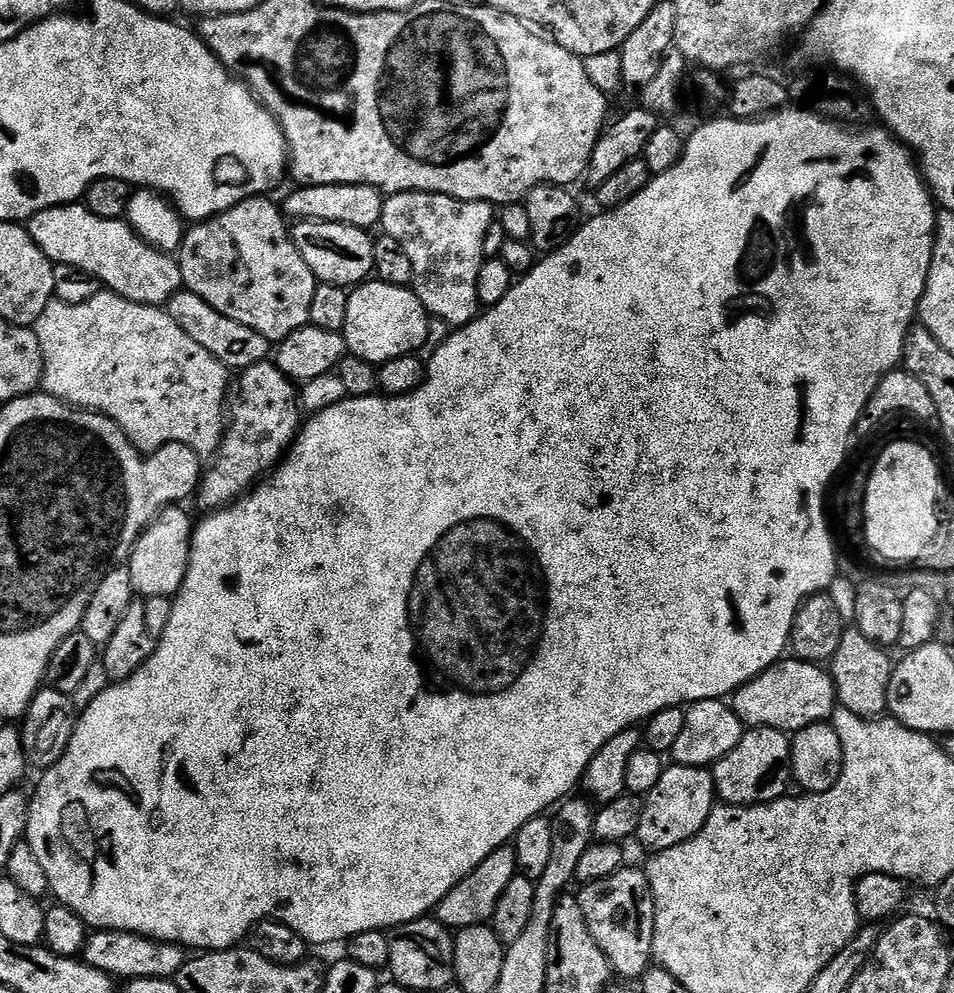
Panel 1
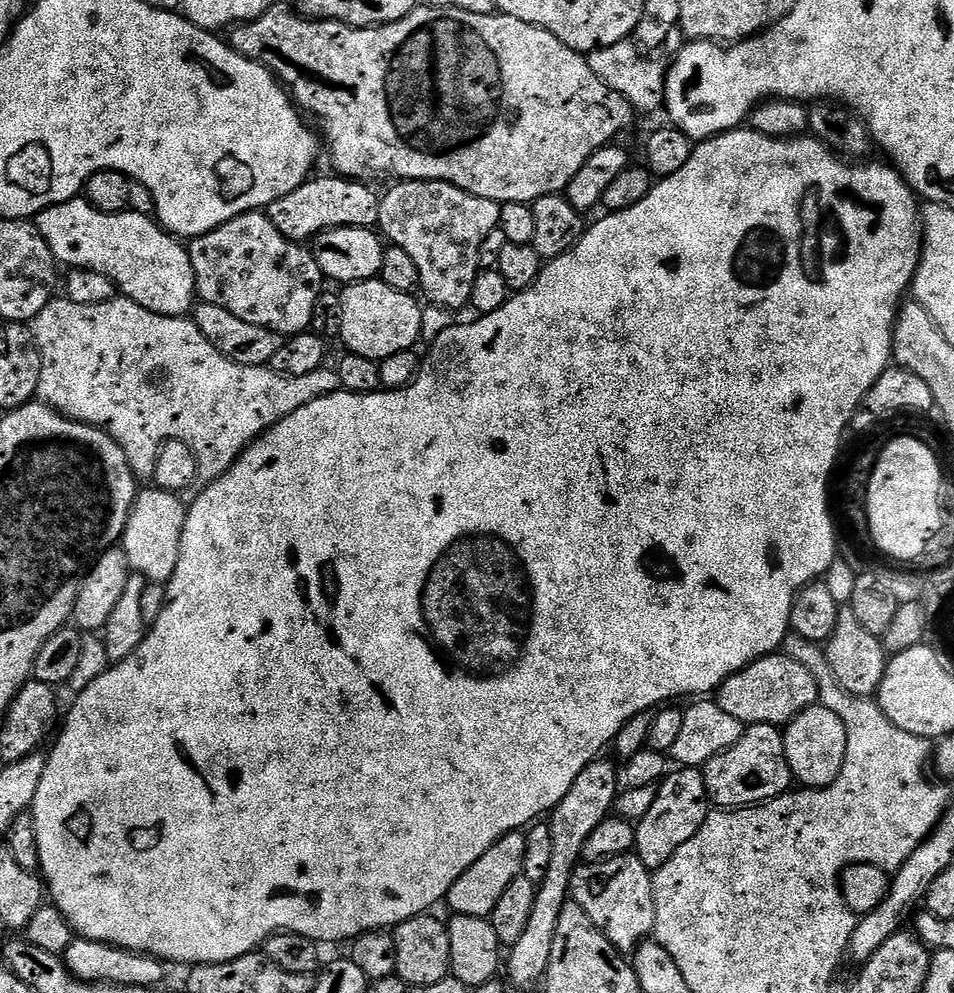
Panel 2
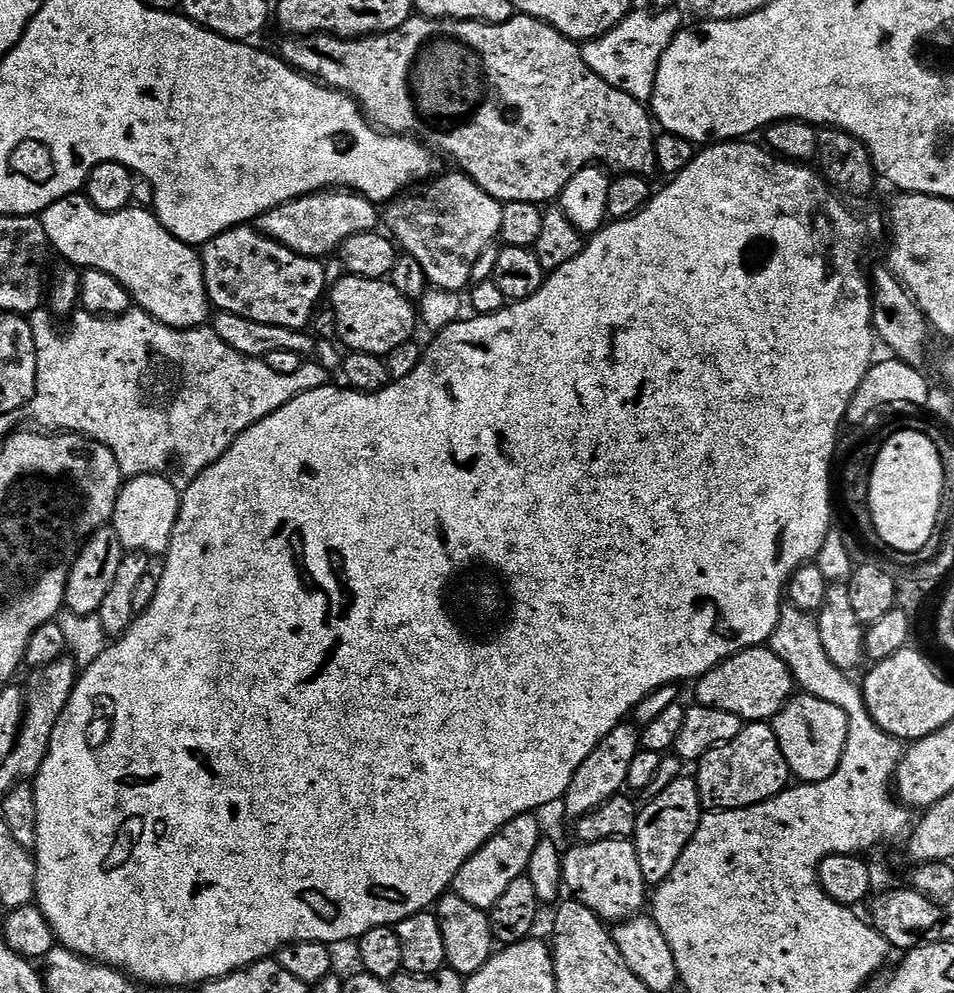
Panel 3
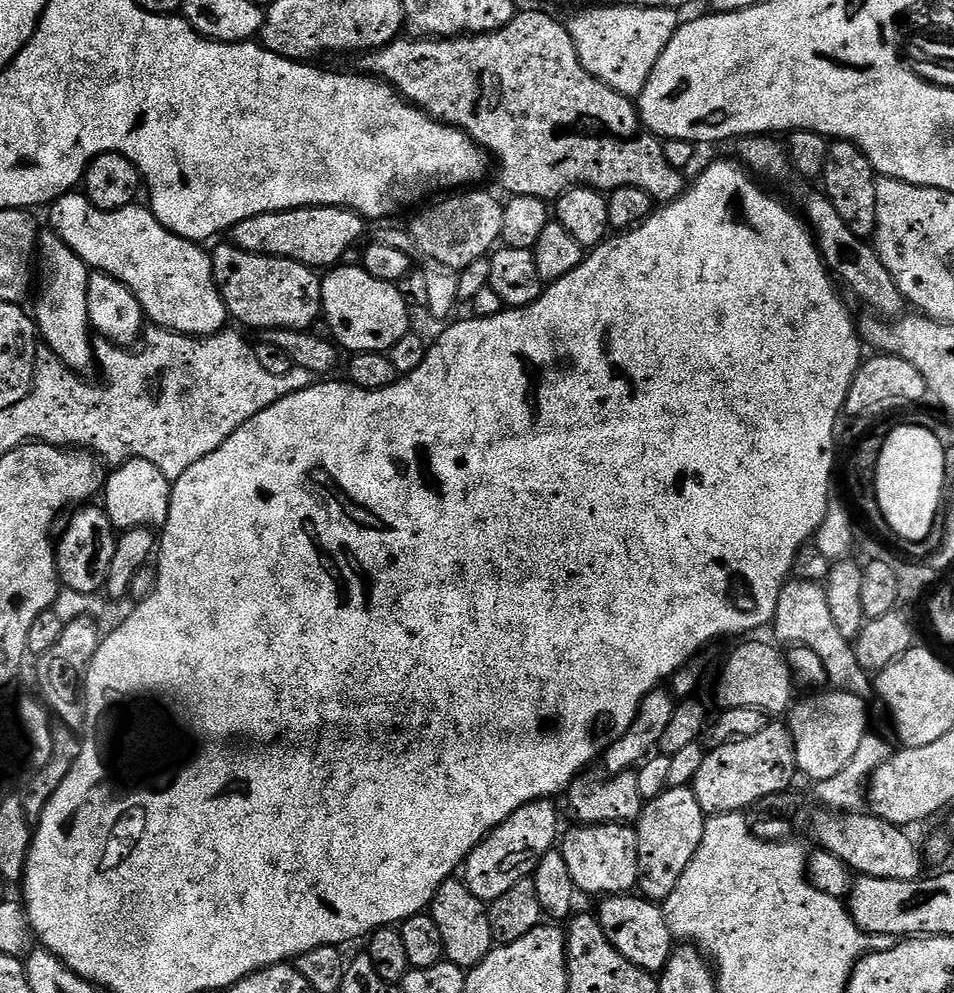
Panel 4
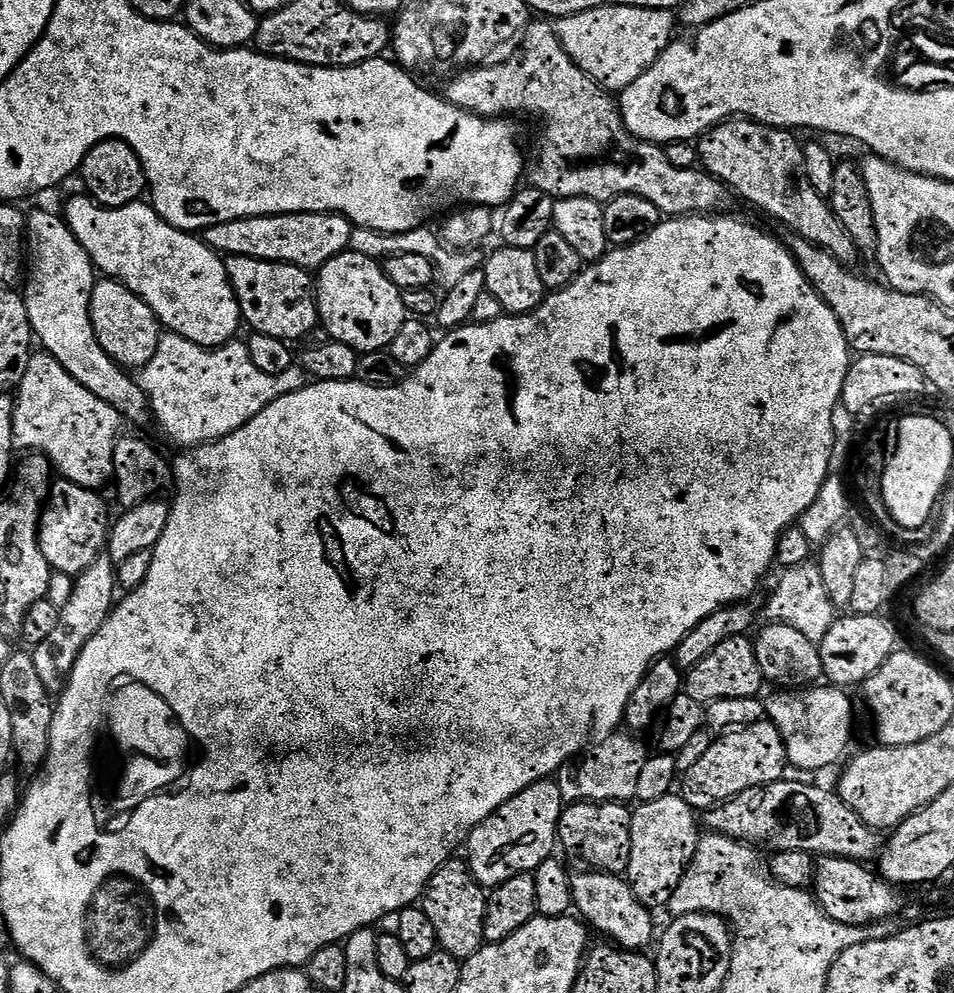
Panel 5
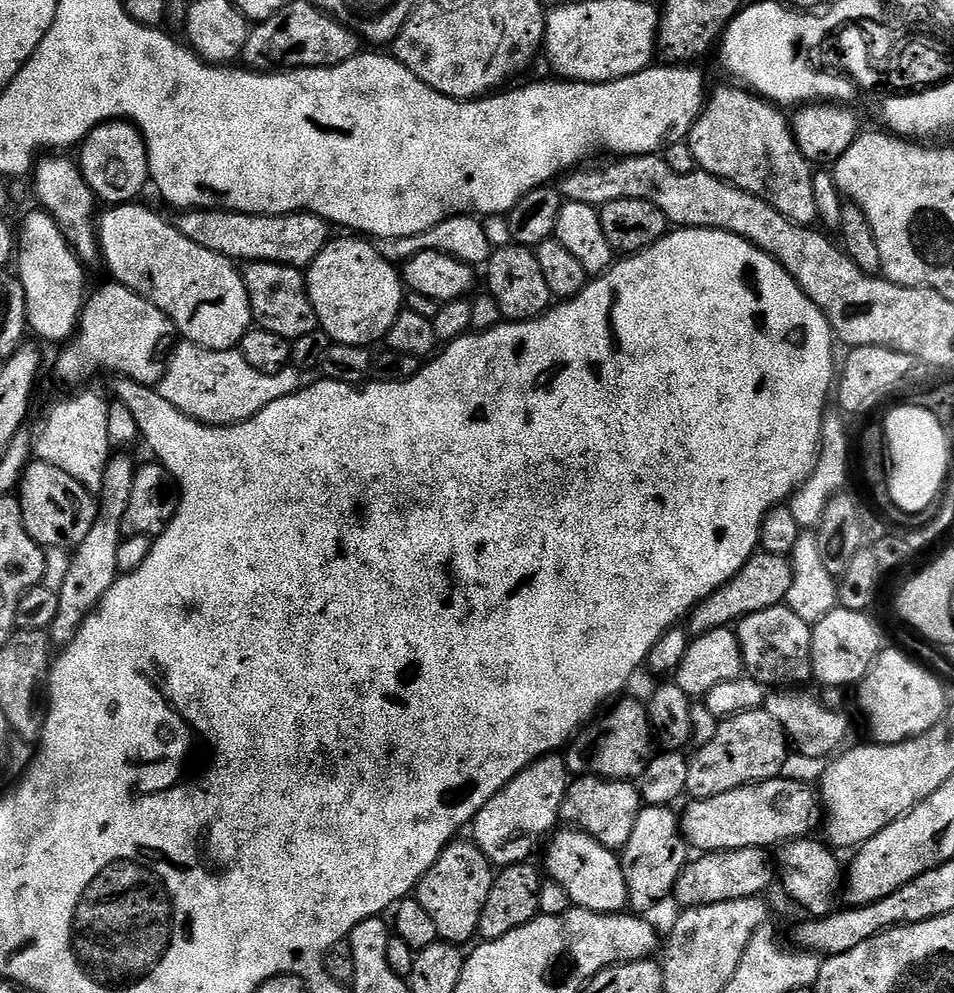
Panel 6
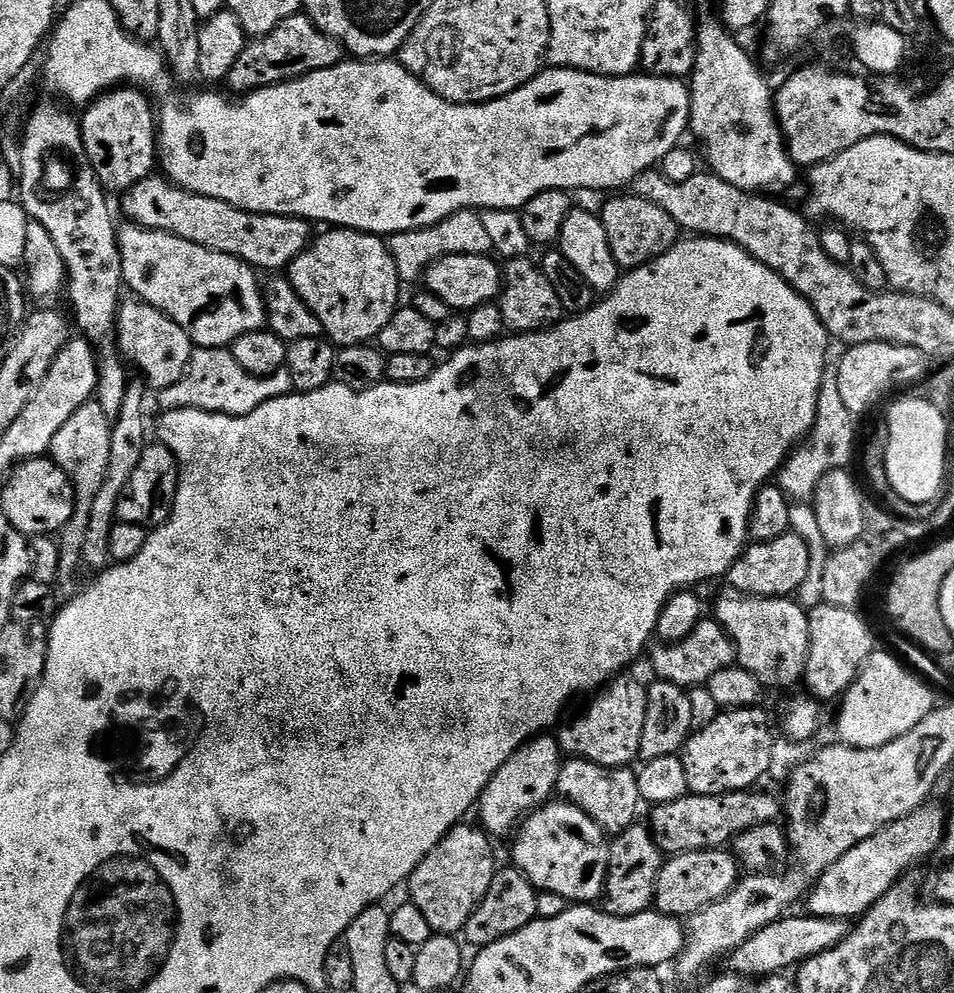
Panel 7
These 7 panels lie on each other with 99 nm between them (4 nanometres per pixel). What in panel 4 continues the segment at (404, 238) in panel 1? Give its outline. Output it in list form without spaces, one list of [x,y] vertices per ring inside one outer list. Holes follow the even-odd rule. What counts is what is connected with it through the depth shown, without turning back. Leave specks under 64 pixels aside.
[[[464,190],[459,194],[449,195],[444,198],[449,198],[449,200],[444,200],[441,204],[436,204],[433,208],[418,213],[412,220],[412,228],[410,227],[411,243],[422,255],[429,256],[433,265],[449,270],[459,270],[470,266],[470,262],[478,262],[478,258],[488,256],[501,243],[504,204],[501,201],[496,201],[488,192],[468,191],[472,190]]]

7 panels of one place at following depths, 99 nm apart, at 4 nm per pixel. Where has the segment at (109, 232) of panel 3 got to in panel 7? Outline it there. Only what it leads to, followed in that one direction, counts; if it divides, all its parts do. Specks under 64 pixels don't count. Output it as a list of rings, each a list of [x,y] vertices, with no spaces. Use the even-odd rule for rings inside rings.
[[[131,222],[125,225],[118,235],[127,291],[178,322],[196,348],[228,348],[242,334],[267,325],[262,280],[256,277],[257,269],[251,264],[165,232],[140,228]]]

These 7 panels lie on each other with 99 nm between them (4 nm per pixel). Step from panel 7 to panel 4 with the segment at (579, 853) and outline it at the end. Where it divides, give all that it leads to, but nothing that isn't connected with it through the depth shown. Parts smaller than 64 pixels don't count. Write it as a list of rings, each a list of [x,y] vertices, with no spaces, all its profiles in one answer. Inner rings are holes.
[[[639,894],[606,896],[599,901],[598,919],[606,938],[634,966],[659,974],[664,971],[666,962],[674,951],[674,937],[670,926],[666,926],[664,909],[659,903],[645,900]]]

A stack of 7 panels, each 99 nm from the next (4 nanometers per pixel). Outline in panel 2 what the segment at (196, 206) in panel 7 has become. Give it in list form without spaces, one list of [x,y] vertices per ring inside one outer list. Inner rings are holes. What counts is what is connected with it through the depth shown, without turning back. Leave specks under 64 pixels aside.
[[[339,175],[320,176],[304,181],[298,190],[278,198],[266,209],[270,222],[278,226],[280,233],[288,240],[311,241],[319,232],[331,228],[371,228],[380,223],[380,196],[372,188],[360,184],[356,178],[341,178]]]

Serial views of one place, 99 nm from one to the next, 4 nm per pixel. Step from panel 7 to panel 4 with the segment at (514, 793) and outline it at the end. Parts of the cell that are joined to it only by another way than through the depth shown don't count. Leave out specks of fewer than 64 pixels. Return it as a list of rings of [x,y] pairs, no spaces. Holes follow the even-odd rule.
[[[551,799],[532,800],[523,804],[521,808],[511,812],[498,827],[492,829],[468,855],[462,865],[462,879],[474,898],[485,902],[502,898],[502,894],[506,894],[506,890],[510,890],[514,882],[529,879],[538,862],[546,853],[553,851],[561,828],[560,816],[552,804],[555,803]]]

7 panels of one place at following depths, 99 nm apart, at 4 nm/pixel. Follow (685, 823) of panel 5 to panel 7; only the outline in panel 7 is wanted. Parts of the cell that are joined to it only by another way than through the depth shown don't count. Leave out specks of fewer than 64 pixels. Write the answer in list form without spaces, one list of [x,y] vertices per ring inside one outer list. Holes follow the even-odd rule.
[[[637,822],[619,833],[608,849],[608,878],[604,883],[602,908],[611,916],[633,916],[649,911],[656,902],[656,883],[666,856],[656,844],[651,827]]]

